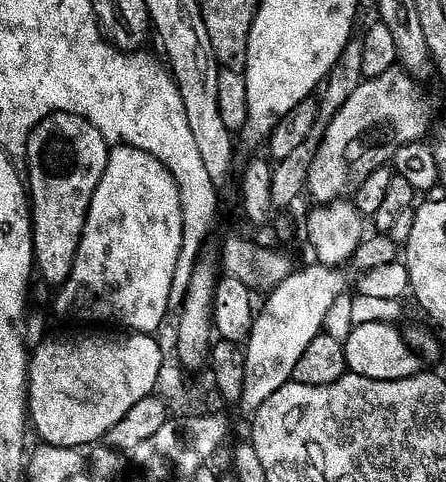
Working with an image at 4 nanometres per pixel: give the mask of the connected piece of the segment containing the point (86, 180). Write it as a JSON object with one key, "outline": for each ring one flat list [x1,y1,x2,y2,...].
{"outline":[[55,113,47,117,38,127,30,130,27,141,27,169,25,181,29,186,31,202,31,231,35,244,35,268,38,276,43,276,49,284,60,287,70,279,74,259,83,244,83,232,87,216,93,203,93,195,107,170,107,140,83,117,72,113]]}

